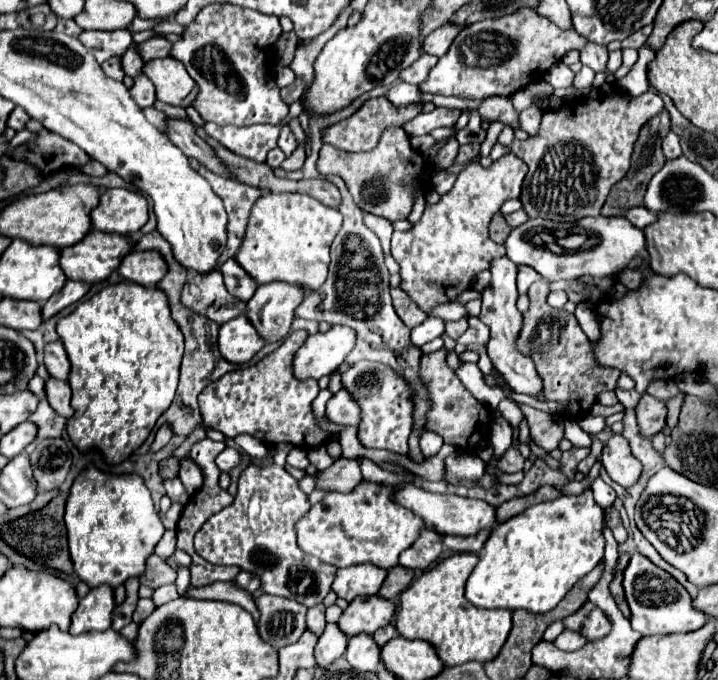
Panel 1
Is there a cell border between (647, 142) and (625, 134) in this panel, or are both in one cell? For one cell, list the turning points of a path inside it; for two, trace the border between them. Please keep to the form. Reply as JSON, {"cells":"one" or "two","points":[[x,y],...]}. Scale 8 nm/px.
{"cells":"two","points":[[601,210],[607,201],[611,188],[617,182],[620,182],[629,171],[631,156],[640,129],[653,116],[656,116],[664,109]]}

